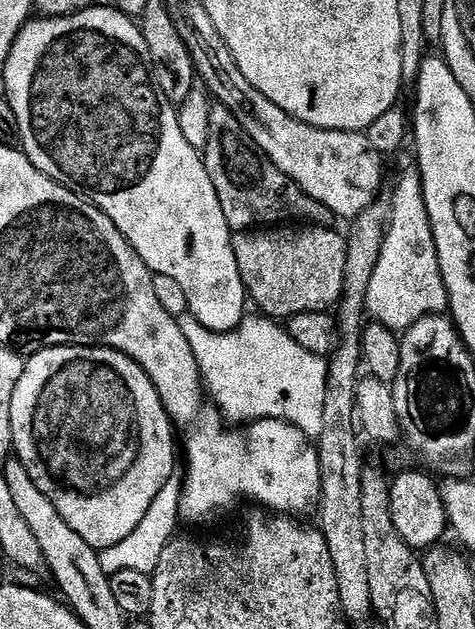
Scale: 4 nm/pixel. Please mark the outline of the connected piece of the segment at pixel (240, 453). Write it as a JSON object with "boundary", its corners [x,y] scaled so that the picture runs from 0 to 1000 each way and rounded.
{"boundary":[[[442,649],[432,658],[432,677],[406,677],[389,690],[389,709],[385,703],[385,728],[398,733],[398,742],[385,752],[385,784],[379,801],[379,828],[389,830],[440,830],[455,817],[465,817],[472,811],[482,811],[507,790],[526,792],[533,798],[543,798],[543,806],[556,808],[566,814],[581,814],[602,820],[642,820],[648,811],[665,812],[669,809],[676,785],[676,717],[669,704],[653,692],[636,687],[627,677],[611,671],[598,671],[585,665],[549,665],[543,671],[526,671],[509,676],[505,680],[484,680],[469,669],[467,660],[455,650]]]}

